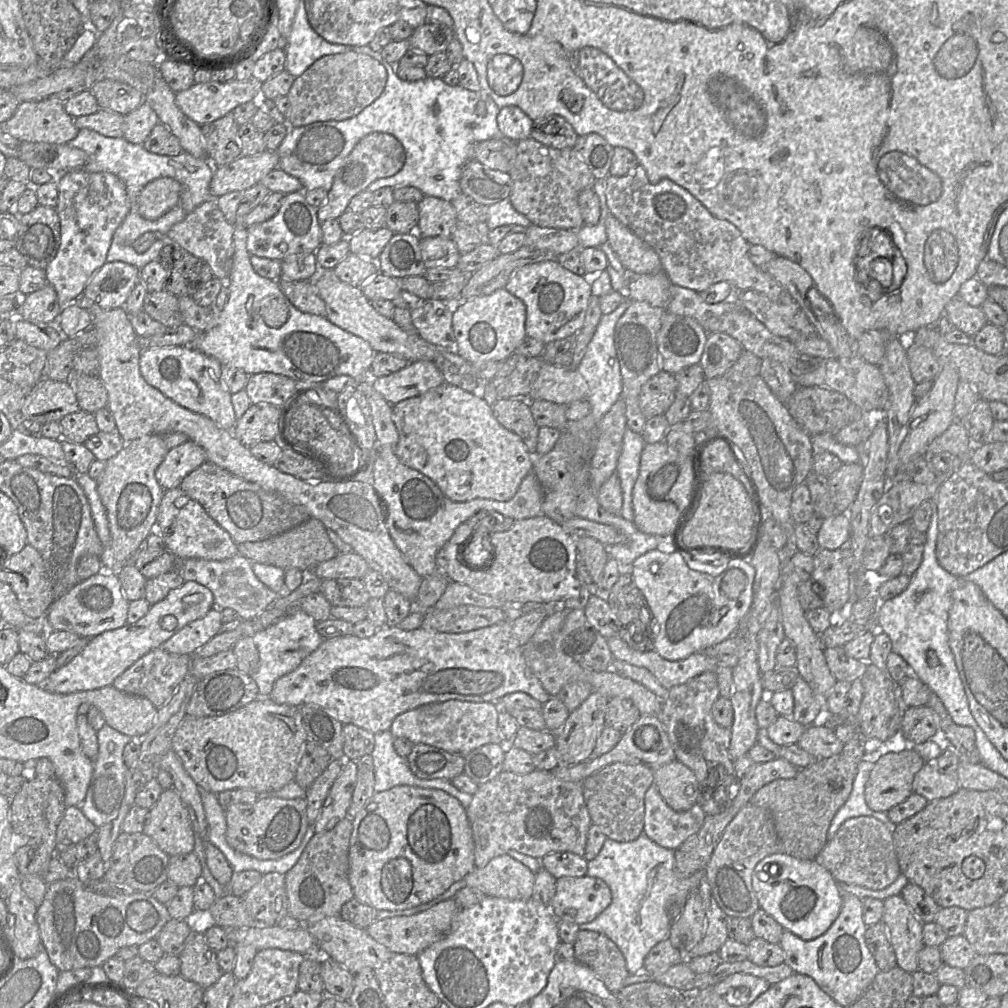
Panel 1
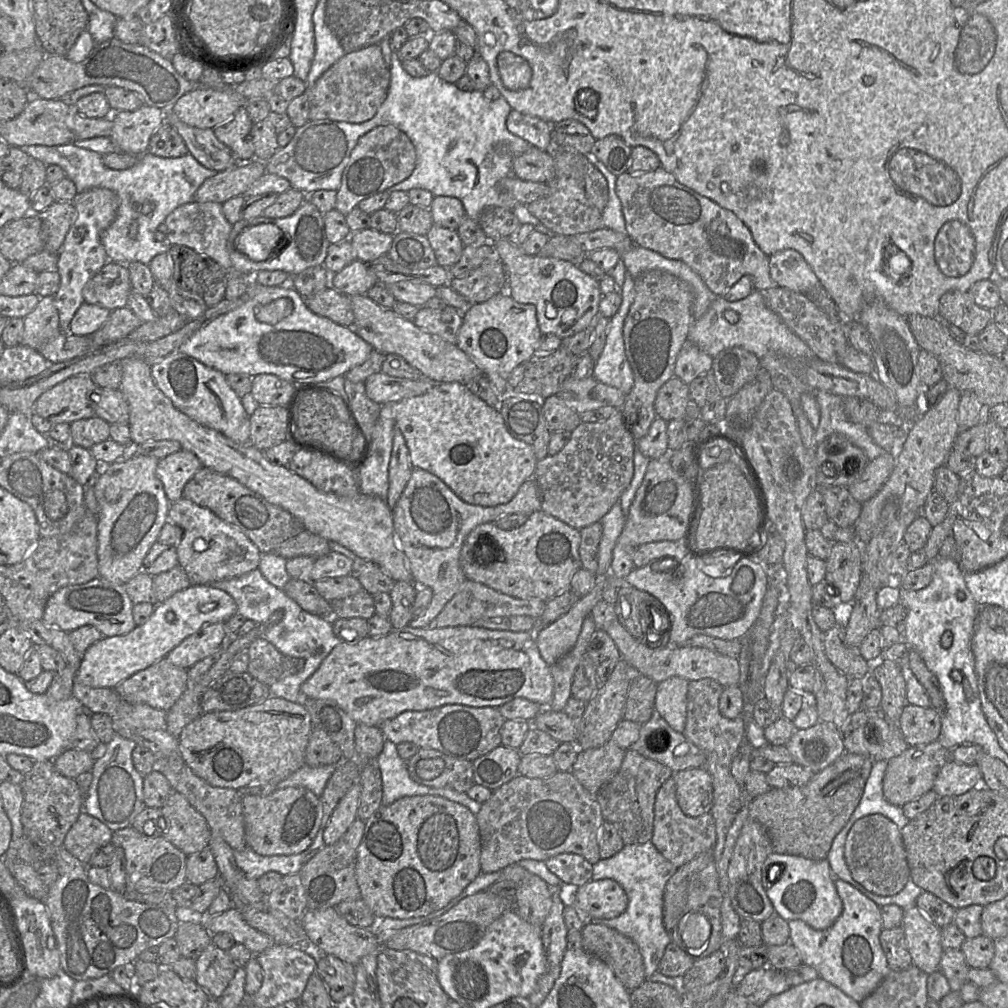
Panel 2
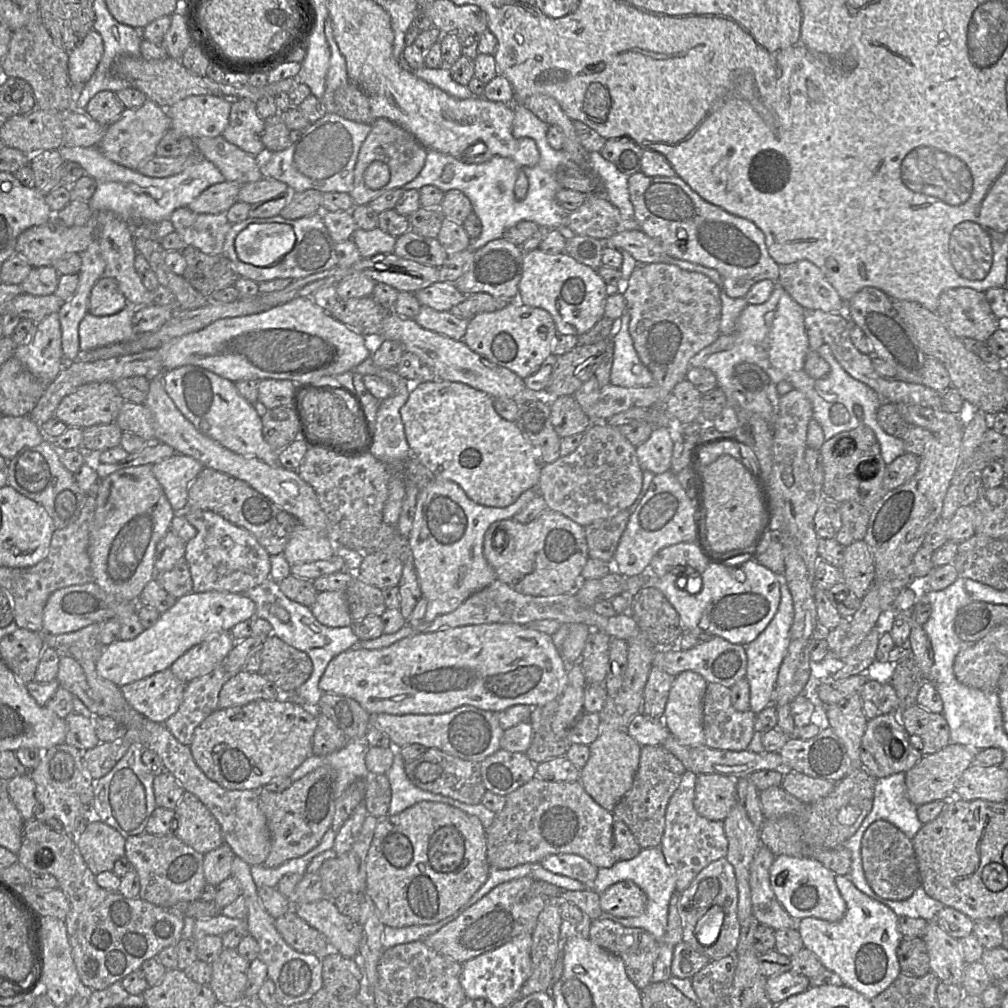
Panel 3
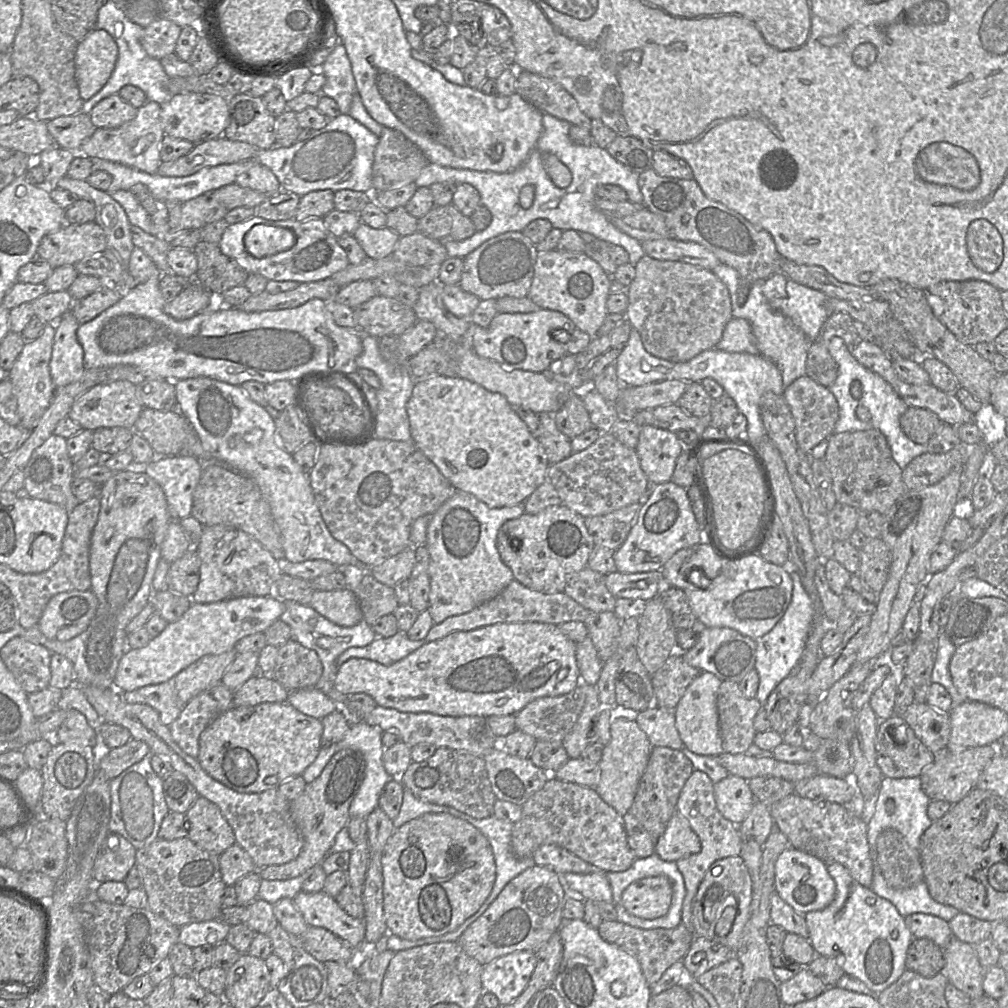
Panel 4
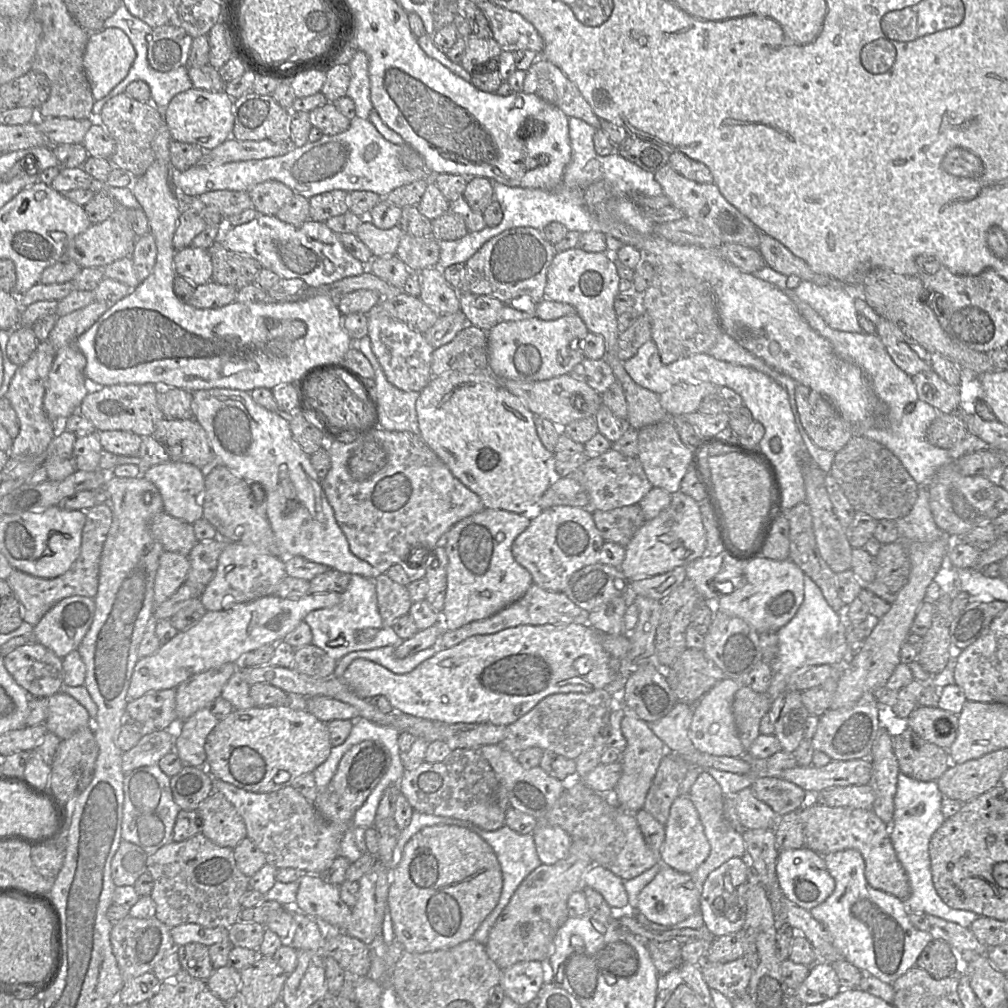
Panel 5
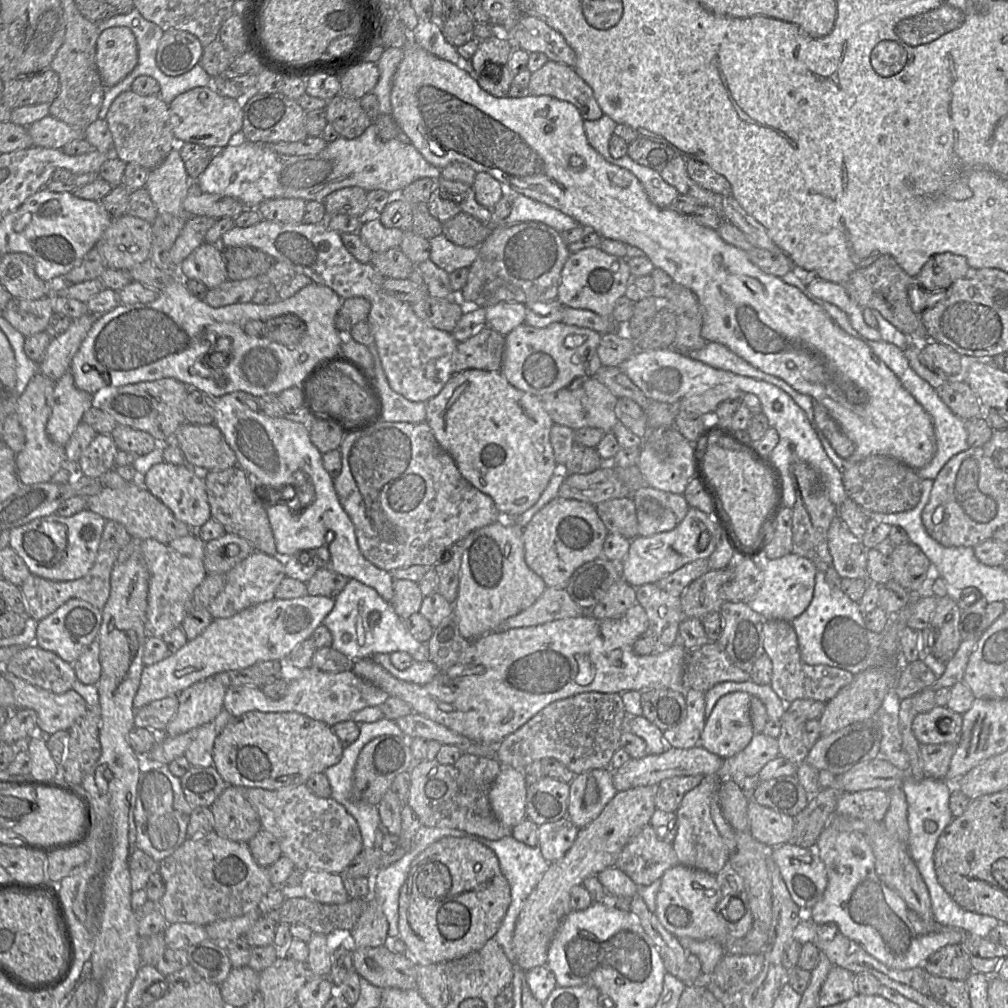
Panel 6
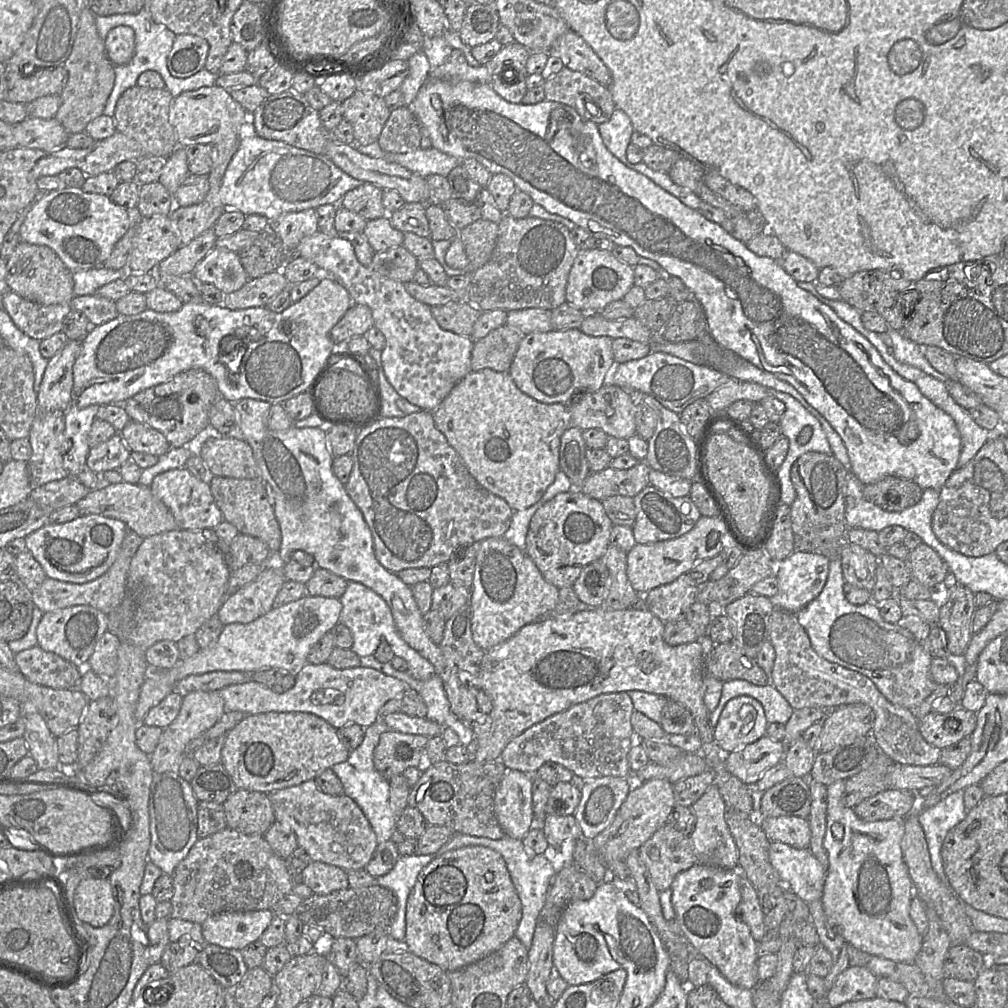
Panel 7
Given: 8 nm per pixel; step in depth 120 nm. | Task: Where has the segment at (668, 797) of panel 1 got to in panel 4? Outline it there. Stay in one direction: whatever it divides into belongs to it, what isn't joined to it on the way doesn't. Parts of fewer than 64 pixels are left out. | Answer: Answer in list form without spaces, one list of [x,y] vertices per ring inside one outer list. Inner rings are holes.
[[[731,774],[714,783],[714,795],[719,812],[735,825],[747,818],[756,801],[748,780]]]

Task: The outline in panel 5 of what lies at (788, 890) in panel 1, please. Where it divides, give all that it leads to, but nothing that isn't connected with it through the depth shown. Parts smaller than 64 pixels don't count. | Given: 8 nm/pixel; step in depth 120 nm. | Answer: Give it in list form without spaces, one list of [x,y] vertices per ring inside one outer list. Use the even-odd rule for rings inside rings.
[[[806,847],[780,851],[776,874],[784,896],[808,911],[823,903],[835,888],[835,881],[827,869],[823,855]]]

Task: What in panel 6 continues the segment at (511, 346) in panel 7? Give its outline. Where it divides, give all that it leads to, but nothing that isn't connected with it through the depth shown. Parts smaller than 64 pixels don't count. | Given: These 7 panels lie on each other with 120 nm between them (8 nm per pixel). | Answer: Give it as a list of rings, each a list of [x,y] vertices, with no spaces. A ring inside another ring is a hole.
[[[483,326],[470,338],[459,342],[452,356],[453,374],[465,370],[500,371],[504,361],[505,336]]]

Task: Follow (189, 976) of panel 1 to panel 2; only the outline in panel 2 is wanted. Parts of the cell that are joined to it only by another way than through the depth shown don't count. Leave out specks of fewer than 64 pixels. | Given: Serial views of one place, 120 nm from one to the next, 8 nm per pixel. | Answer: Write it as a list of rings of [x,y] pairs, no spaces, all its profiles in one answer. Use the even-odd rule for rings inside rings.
[[[211,943],[196,959],[195,982],[209,994],[210,998],[219,998],[237,968],[227,951]]]

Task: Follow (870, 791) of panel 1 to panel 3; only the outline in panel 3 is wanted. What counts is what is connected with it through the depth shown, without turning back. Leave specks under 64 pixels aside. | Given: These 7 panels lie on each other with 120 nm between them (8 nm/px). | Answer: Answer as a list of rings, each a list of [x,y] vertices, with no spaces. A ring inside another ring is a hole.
[[[949,743],[941,750],[923,755],[921,759],[905,773],[906,795],[915,806],[955,798],[954,792],[963,772],[974,762],[978,750],[966,745]]]

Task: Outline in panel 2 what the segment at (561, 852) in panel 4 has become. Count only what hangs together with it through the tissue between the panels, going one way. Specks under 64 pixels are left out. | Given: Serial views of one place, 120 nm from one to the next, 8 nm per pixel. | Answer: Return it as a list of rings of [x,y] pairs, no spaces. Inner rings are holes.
[[[562,853],[544,862],[564,885],[577,888],[592,880],[593,866],[584,857],[574,853]]]

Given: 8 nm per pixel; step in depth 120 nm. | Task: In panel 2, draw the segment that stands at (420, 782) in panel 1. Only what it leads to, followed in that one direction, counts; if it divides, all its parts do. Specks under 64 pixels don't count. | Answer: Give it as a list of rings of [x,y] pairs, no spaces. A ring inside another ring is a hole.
[[[385,740],[381,753],[375,759],[375,764],[382,777],[382,806],[406,796],[436,796],[459,803],[476,815],[481,804],[469,798],[466,793],[445,788],[431,788],[414,782],[408,773],[406,762],[398,753],[396,745]]]

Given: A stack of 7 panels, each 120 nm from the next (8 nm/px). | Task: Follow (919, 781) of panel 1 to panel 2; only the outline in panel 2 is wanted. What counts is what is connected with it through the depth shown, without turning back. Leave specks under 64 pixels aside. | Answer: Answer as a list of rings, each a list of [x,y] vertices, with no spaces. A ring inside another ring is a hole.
[[[948,760],[939,770],[933,789],[939,797],[956,796],[981,785],[982,774],[976,764]]]

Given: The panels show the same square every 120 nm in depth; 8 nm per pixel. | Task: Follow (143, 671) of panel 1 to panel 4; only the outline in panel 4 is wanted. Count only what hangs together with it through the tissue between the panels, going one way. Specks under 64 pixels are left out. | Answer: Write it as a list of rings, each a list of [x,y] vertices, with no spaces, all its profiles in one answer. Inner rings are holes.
[[[173,679],[122,692],[122,696],[127,703],[147,704],[154,708],[160,721],[166,726],[170,726],[178,718],[184,706],[178,698]]]

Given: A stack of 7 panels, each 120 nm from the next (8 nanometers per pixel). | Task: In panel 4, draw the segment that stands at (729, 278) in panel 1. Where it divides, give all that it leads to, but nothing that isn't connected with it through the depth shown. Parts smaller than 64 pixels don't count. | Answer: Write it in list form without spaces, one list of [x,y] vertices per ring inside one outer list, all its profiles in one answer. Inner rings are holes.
[[[650,169],[639,174],[638,185],[643,196],[642,204],[647,210],[664,219],[672,239],[699,244],[712,252],[721,264],[737,271],[742,281],[737,291],[737,304],[739,306],[744,305],[749,288],[753,283],[759,280],[767,280],[773,275],[780,273],[780,255],[776,251],[771,235],[755,227],[741,215],[723,204],[708,199],[694,179],[685,180],[662,177],[653,169]]]

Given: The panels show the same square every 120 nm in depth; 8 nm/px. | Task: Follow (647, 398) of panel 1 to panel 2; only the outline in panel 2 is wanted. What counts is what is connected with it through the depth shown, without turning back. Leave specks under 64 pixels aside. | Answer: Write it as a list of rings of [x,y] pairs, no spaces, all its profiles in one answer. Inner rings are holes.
[[[674,376],[658,390],[654,409],[657,417],[669,422],[674,419],[686,418],[689,401],[688,384]]]

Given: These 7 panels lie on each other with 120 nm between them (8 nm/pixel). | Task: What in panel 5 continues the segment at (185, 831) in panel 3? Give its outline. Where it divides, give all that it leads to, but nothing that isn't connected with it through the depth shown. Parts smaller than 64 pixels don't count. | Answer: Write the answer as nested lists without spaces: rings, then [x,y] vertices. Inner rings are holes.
[[[213,791],[200,804],[197,812],[201,834],[213,843],[234,849],[247,838],[243,818],[222,793]]]

